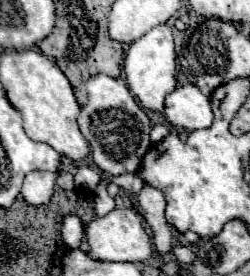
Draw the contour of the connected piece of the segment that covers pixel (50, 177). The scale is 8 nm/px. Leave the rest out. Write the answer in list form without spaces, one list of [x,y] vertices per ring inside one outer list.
[[[30,171],[22,185],[22,197],[30,205],[44,205],[50,201],[56,185],[56,173],[52,171]]]

